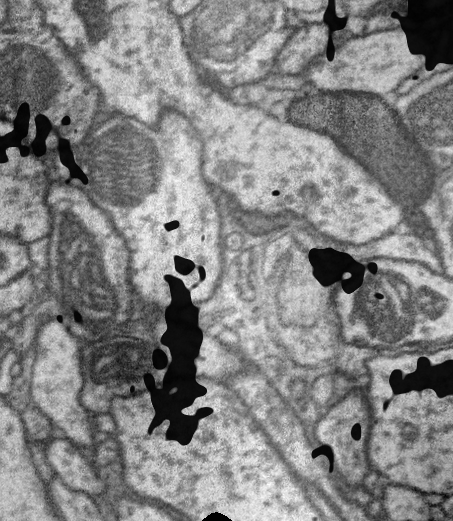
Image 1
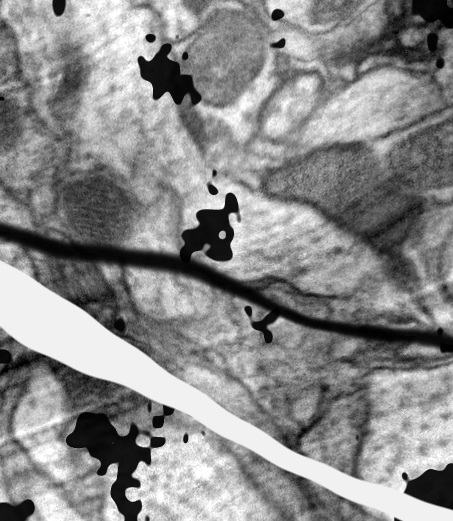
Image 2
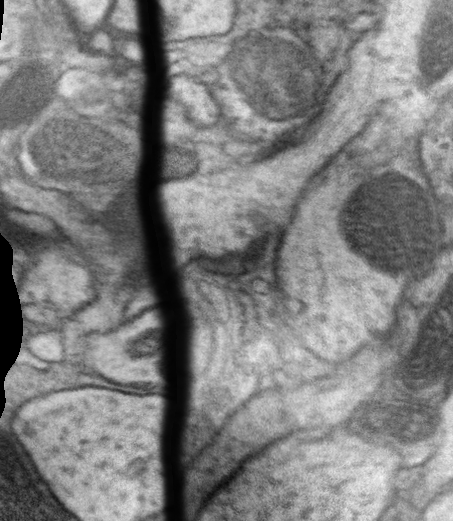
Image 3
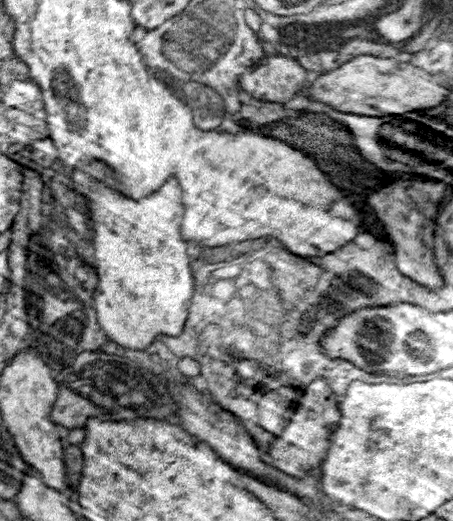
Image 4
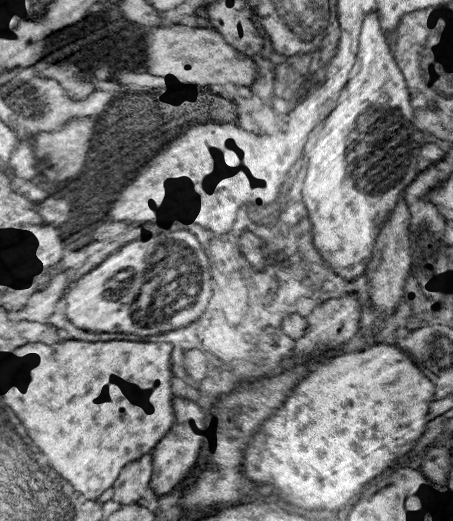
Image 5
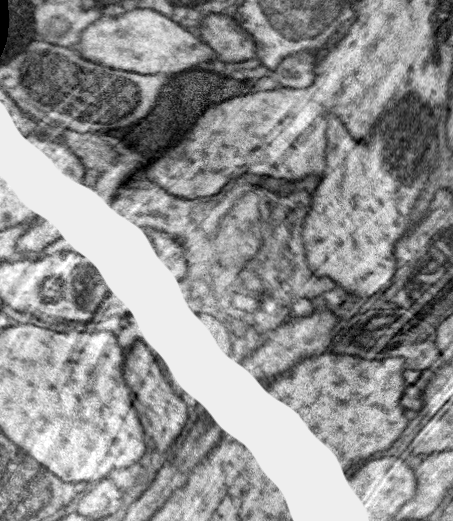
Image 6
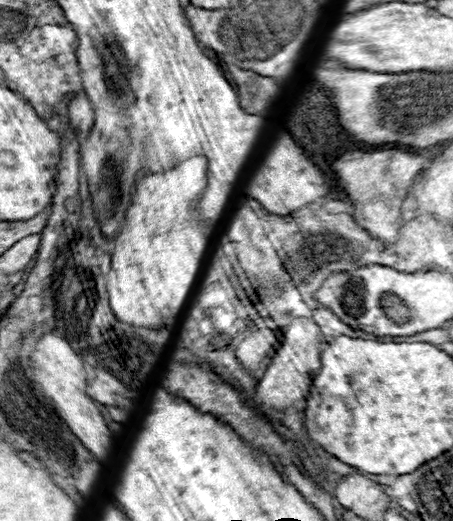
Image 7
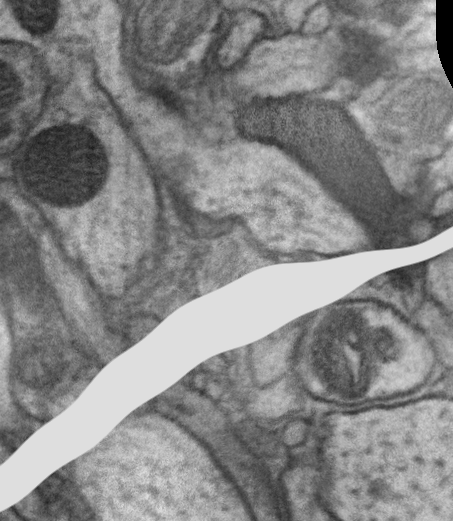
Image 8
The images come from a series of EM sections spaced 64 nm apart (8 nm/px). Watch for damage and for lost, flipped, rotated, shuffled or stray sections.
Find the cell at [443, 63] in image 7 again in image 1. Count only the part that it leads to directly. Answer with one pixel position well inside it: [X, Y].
[377, 63]

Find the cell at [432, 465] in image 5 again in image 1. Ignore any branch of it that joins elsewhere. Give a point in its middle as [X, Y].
[106, 453]

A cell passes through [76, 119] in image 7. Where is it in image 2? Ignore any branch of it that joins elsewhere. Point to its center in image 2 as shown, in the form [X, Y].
[43, 200]

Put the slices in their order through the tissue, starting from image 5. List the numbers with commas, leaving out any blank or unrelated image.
5, 8, 3, 1, 2, 6, 4, 7

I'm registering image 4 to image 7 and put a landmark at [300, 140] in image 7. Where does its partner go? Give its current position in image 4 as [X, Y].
[329, 174]

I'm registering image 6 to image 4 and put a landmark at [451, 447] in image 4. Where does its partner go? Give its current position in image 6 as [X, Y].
[20, 399]

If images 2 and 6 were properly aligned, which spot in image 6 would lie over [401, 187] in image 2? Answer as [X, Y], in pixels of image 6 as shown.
[124, 119]

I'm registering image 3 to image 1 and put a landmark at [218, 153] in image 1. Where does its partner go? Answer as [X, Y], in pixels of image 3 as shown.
[272, 208]

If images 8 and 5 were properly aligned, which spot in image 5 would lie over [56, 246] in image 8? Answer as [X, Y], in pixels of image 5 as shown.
[390, 234]

